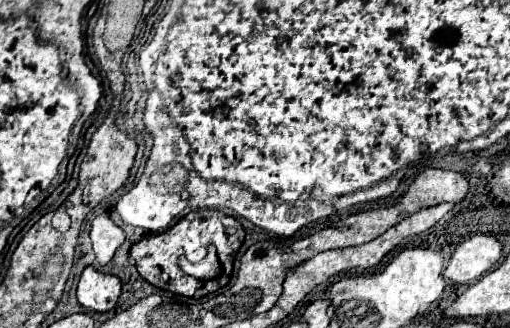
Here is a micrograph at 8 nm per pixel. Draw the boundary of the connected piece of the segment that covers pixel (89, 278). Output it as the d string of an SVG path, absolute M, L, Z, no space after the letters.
M87 267L83 271L77 287L77 299L85 309L109 311L115 307L119 295L121 295L121 281L115 275L99 273L93 267Z

